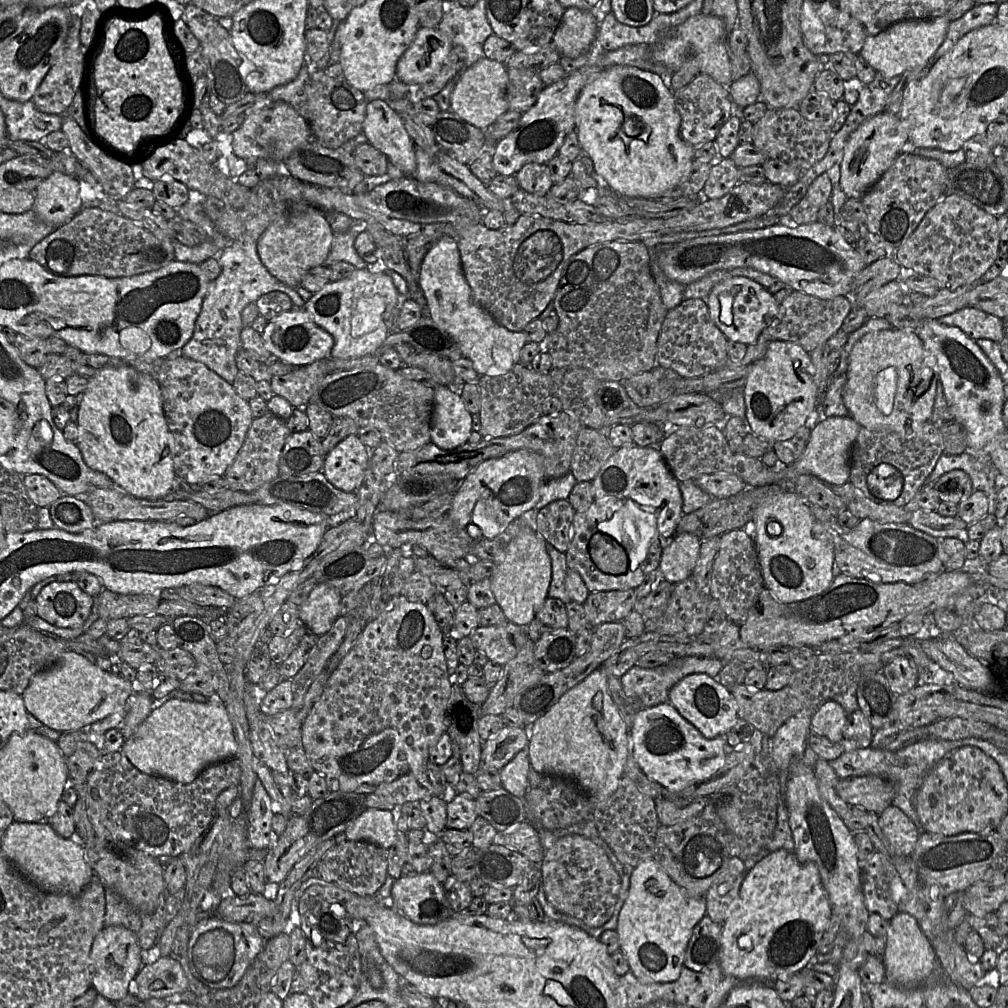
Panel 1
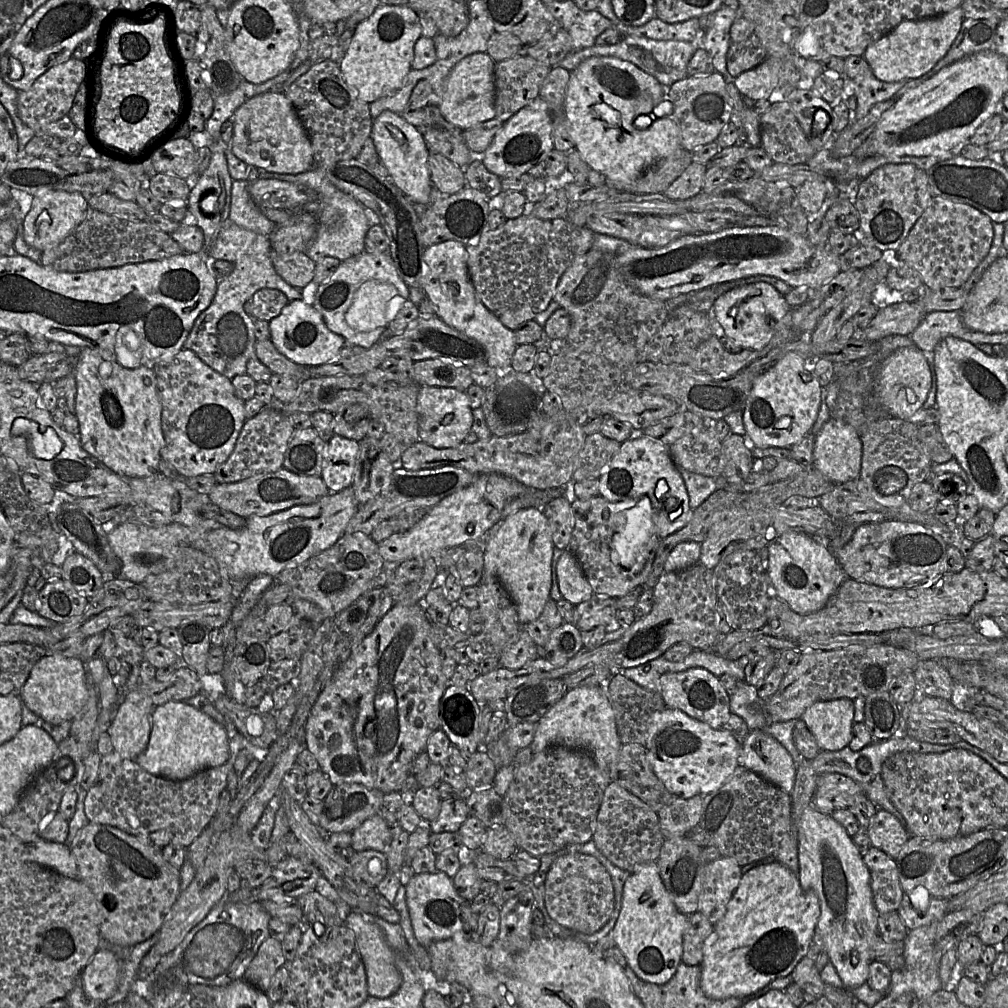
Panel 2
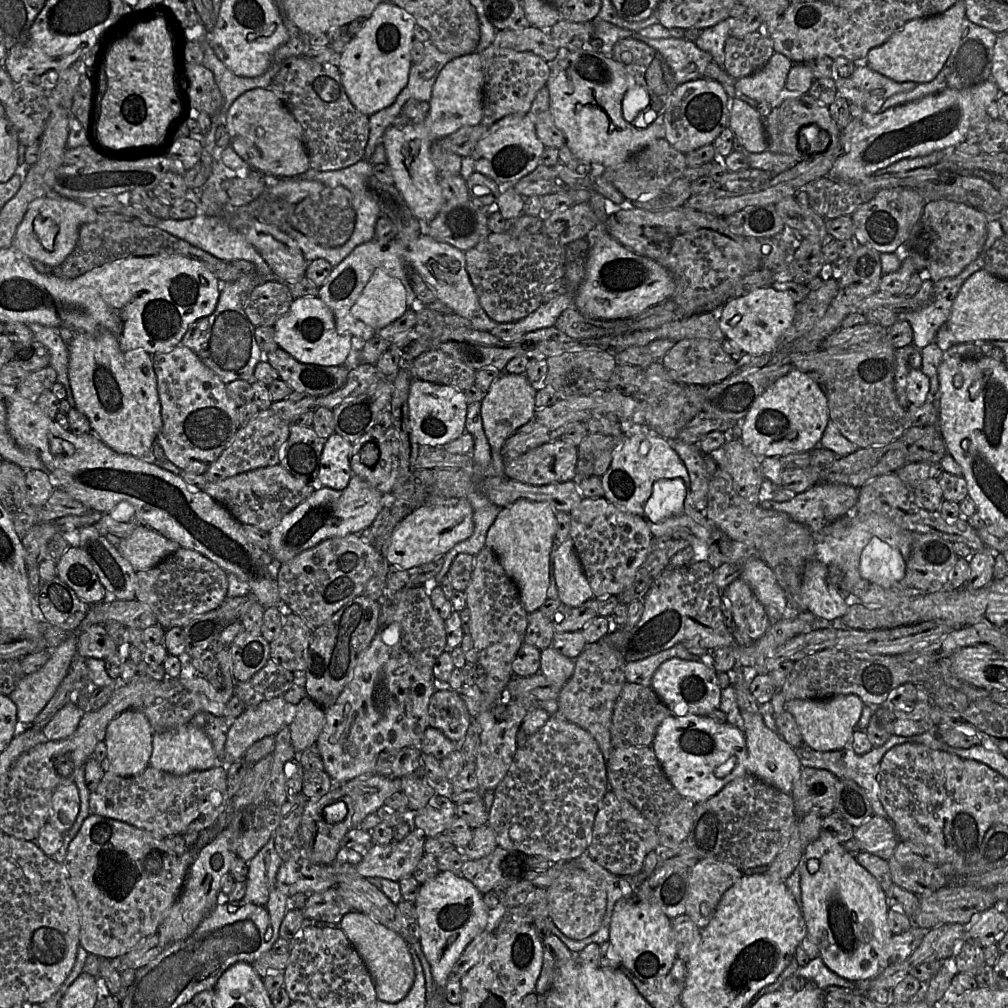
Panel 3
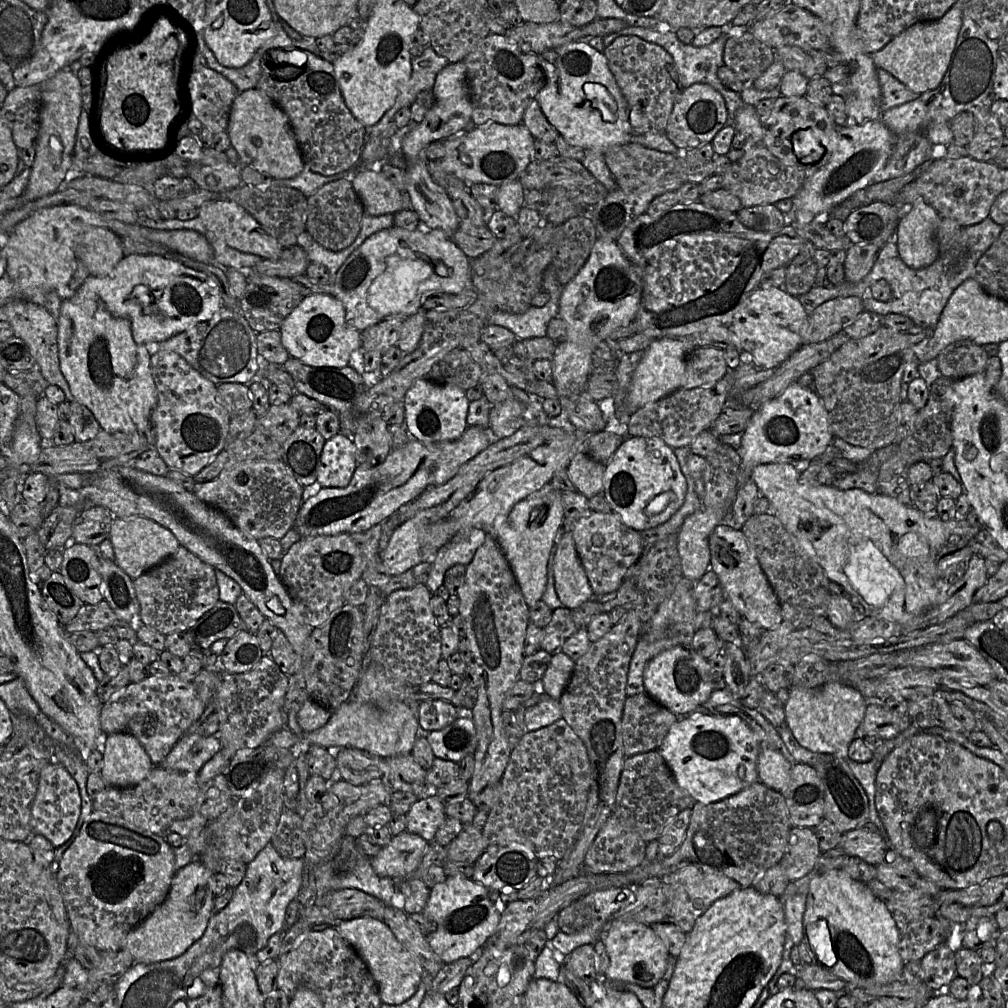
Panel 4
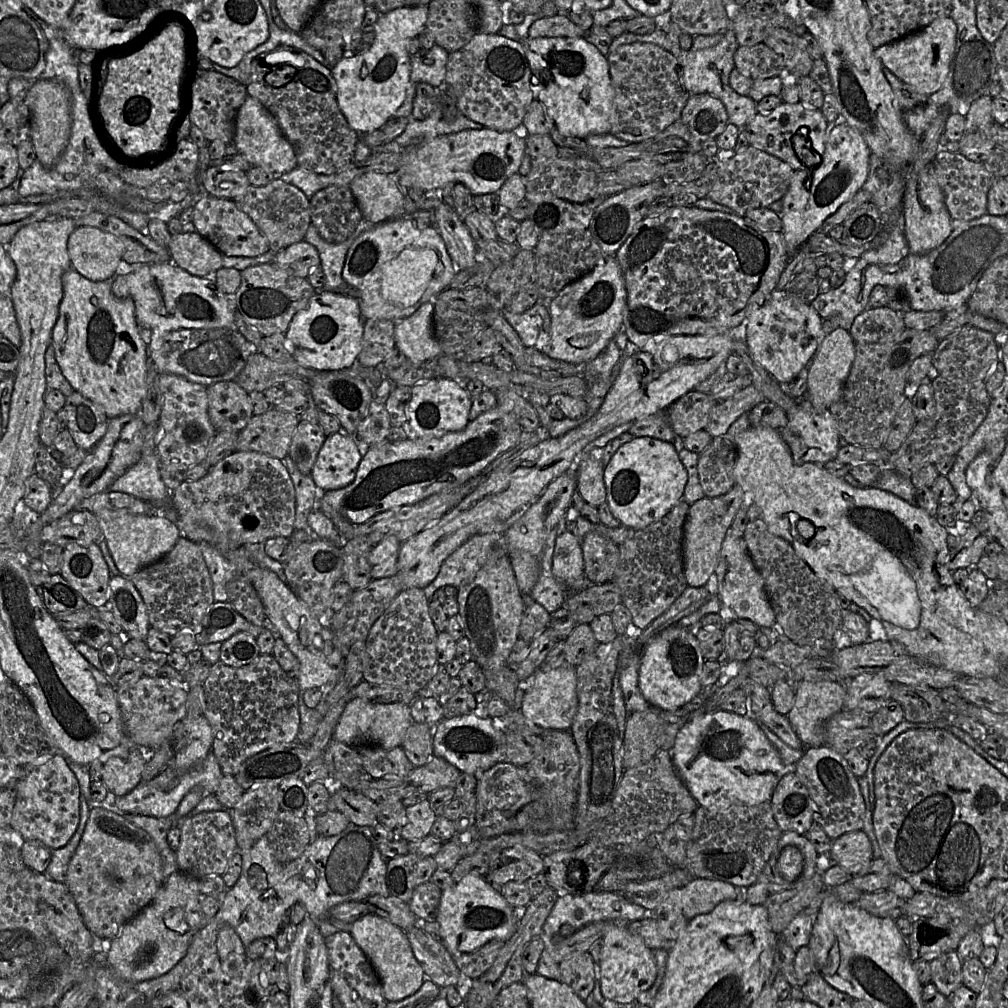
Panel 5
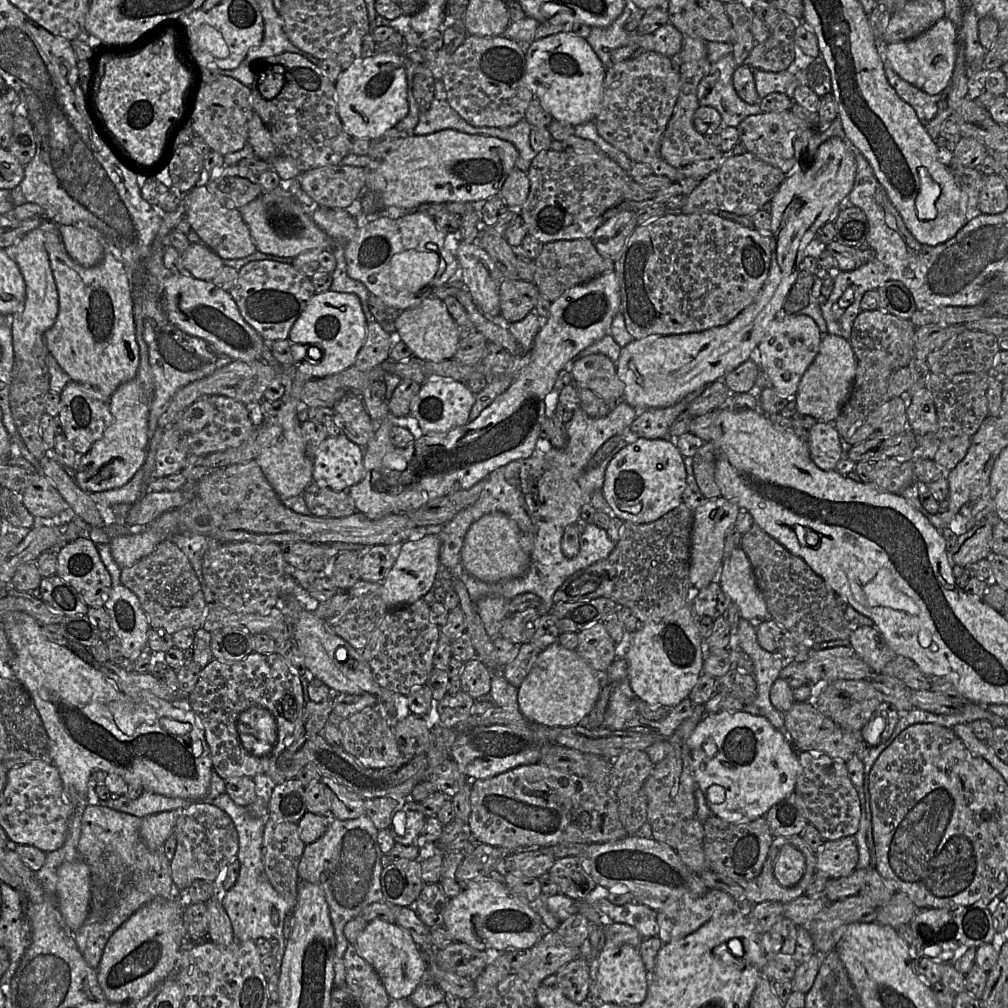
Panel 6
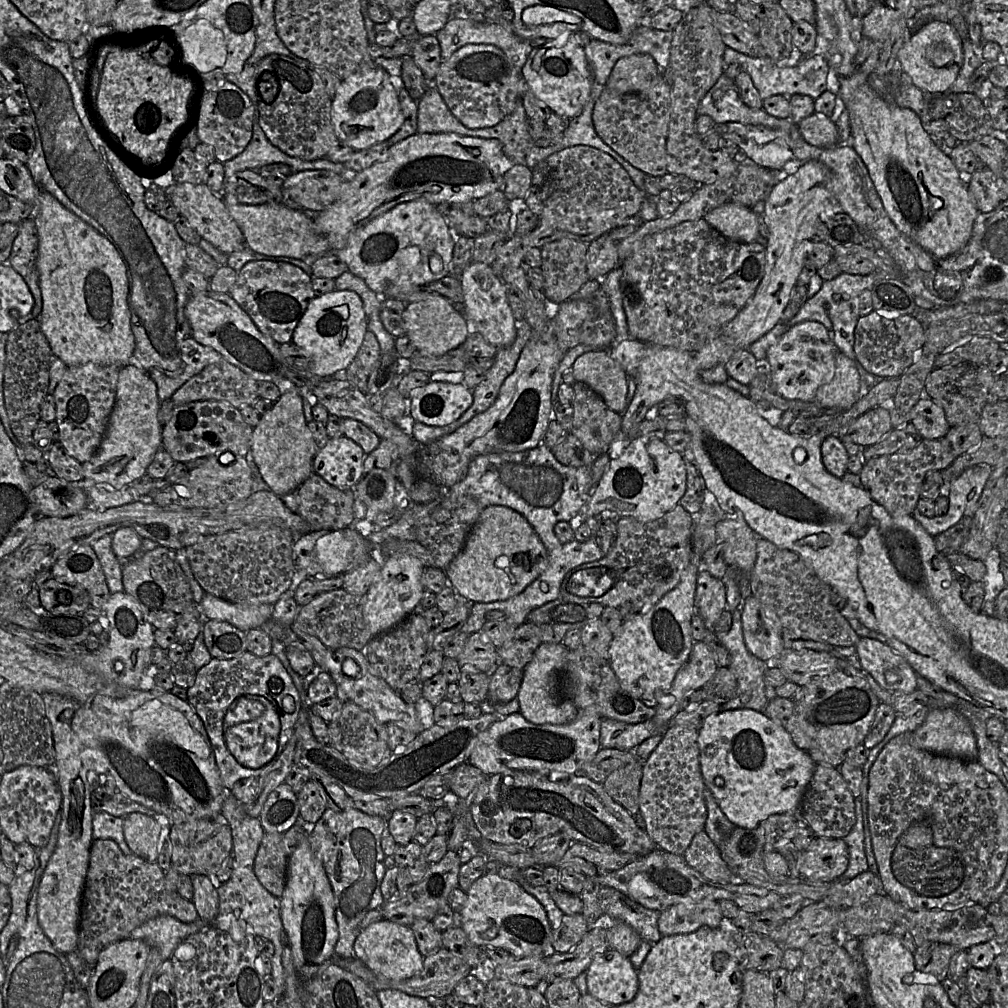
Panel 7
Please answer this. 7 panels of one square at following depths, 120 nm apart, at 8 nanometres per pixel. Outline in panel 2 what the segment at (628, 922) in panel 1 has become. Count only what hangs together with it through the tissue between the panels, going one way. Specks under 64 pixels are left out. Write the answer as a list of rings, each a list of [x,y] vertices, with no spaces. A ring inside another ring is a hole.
[[[657,863],[642,864],[630,873],[625,882],[621,910],[612,930],[612,938],[641,980],[663,985],[672,979],[682,962],[688,917],[675,906],[662,882]]]

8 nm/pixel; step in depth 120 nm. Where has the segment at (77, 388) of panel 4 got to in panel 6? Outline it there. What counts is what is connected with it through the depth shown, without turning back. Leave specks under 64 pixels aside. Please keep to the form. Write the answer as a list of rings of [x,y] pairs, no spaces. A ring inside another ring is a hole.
[[[59,227],[58,232],[45,231],[45,249],[48,253],[50,266],[56,283],[59,303],[59,309],[55,323],[44,334],[46,347],[49,353],[55,357],[58,364],[69,375],[72,381],[92,386],[98,389],[104,395],[111,397],[121,384],[137,378],[140,365],[139,345],[136,340],[136,327],[133,312],[133,294],[126,269],[123,263],[118,261],[110,252],[106,252],[102,261],[93,267],[83,267],[79,265],[66,252],[65,246],[59,234]]]

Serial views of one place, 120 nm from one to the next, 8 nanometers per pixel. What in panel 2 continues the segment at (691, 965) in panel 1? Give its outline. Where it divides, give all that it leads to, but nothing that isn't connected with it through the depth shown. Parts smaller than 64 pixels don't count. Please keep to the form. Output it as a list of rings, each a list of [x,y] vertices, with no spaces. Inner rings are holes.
[[[699,911],[689,915],[683,937],[682,962],[700,966],[703,961],[704,945],[713,932],[714,925]]]

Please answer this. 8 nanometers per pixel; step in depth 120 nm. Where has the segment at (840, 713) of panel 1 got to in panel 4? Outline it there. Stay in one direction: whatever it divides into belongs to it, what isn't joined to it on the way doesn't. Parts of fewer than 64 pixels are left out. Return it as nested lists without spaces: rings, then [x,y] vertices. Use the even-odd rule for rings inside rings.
[[[837,682],[817,688],[791,687],[784,704],[785,723],[804,748],[845,759],[846,750],[864,718],[866,706],[867,700],[859,690]]]

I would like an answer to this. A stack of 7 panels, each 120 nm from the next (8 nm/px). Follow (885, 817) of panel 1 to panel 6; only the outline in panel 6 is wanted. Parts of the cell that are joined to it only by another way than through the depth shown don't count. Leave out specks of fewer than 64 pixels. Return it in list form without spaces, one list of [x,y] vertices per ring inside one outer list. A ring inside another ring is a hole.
[[[854,836],[836,840],[825,840],[821,850],[816,854],[817,872],[829,879],[849,876],[856,870],[859,854]]]

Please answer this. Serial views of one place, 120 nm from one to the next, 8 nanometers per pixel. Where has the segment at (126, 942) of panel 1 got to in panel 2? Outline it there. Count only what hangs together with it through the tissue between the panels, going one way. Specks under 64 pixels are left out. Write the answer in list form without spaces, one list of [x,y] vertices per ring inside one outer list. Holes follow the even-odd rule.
[[[100,949],[83,969],[82,985],[89,1000],[106,1001],[118,988],[121,960],[110,950]]]

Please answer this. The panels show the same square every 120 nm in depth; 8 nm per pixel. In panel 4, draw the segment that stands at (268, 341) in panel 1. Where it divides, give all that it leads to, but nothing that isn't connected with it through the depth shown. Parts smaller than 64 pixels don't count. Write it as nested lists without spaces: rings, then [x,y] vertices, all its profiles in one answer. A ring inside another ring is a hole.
[[[329,295],[304,297],[279,331],[281,343],[290,357],[312,367],[347,367],[351,353],[362,346],[361,332],[347,324],[343,304]]]

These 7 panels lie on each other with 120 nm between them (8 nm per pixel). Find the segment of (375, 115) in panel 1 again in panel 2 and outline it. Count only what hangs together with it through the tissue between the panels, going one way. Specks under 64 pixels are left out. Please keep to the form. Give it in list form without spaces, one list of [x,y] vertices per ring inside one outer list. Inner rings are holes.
[[[386,110],[373,120],[369,137],[373,139],[379,159],[387,167],[393,183],[414,204],[428,205],[433,183],[428,166],[429,148],[420,129],[408,123],[401,114]]]

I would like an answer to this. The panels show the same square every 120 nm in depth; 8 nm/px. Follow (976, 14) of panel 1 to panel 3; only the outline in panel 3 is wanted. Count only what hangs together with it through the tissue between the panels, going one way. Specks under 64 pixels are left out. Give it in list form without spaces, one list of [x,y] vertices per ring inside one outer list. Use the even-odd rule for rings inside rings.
[[[966,18],[962,25],[960,38],[954,45],[945,65],[938,75],[930,82],[917,84],[914,89],[908,92],[901,92],[892,95],[883,104],[881,112],[894,106],[919,100],[927,95],[940,93],[949,88],[965,89],[990,80],[996,39],[996,33],[975,24]]]

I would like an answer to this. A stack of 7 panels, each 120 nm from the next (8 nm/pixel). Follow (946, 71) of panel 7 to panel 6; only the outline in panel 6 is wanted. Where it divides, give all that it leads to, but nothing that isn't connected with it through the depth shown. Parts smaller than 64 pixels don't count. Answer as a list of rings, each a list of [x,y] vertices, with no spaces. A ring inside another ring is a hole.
[[[947,17],[937,21],[922,34],[907,40],[883,45],[882,54],[905,81],[929,95],[941,94],[952,78],[958,51],[958,28]]]

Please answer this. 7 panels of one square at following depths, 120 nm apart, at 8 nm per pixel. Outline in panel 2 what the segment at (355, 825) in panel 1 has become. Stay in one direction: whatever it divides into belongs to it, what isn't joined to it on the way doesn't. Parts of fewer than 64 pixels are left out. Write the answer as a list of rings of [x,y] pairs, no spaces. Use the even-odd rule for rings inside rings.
[[[375,814],[352,831],[351,847],[355,851],[371,849],[387,855],[392,839],[386,821]]]

